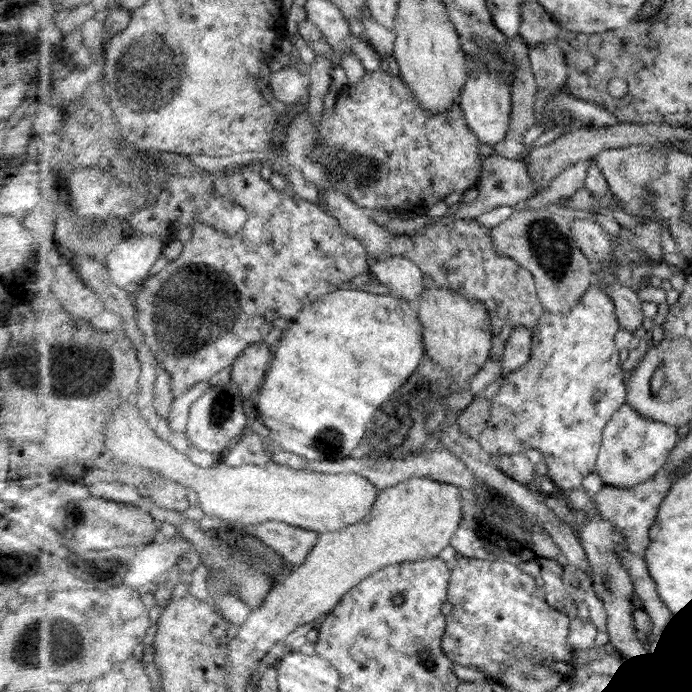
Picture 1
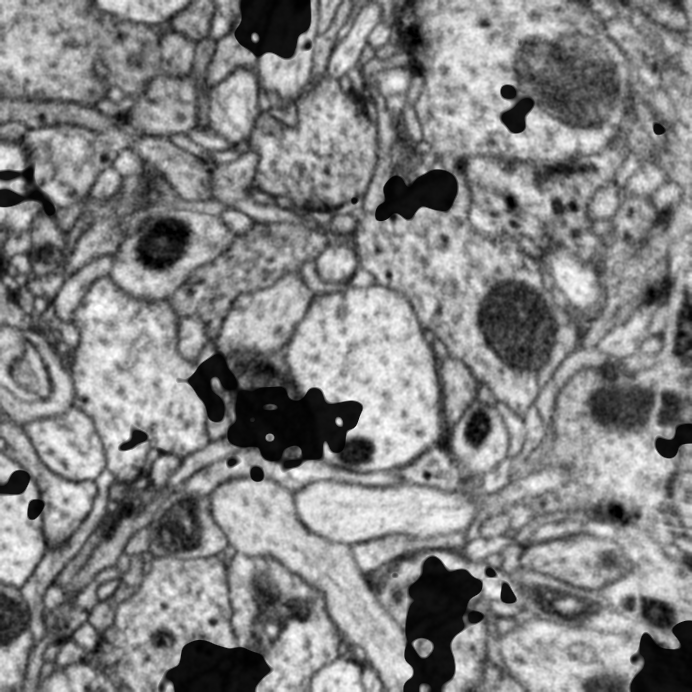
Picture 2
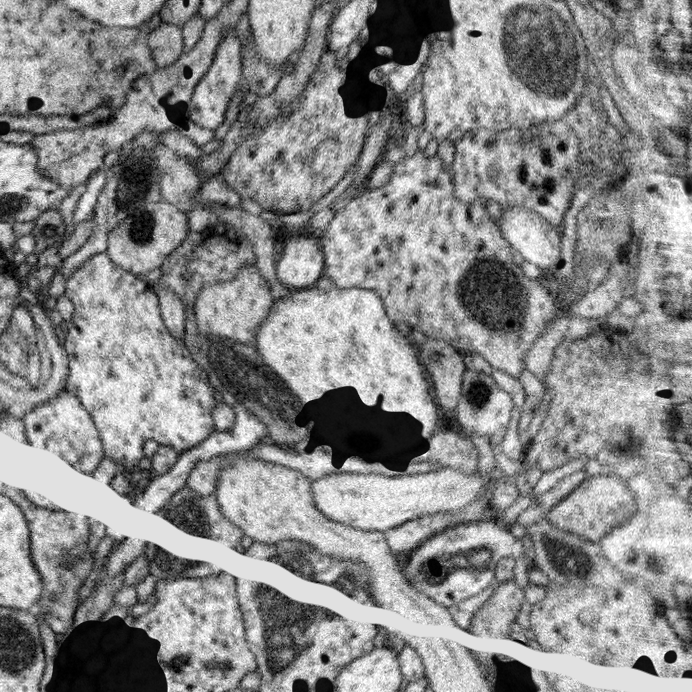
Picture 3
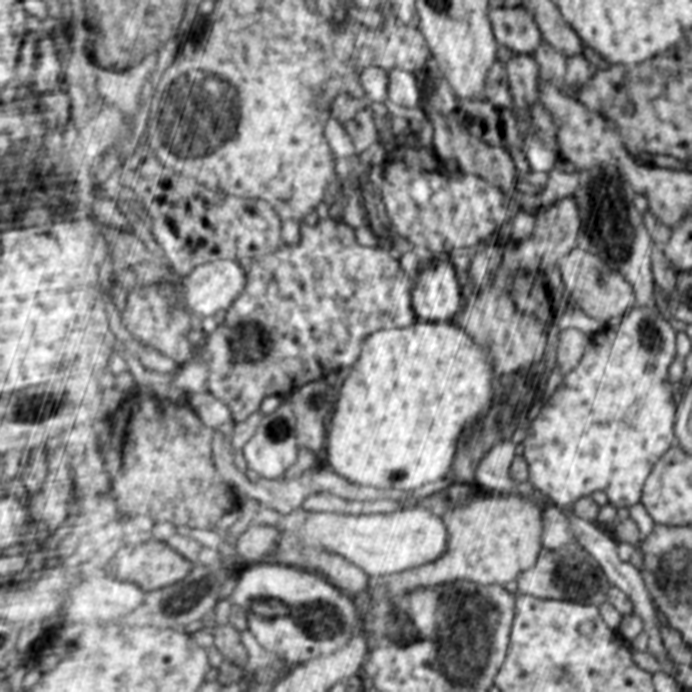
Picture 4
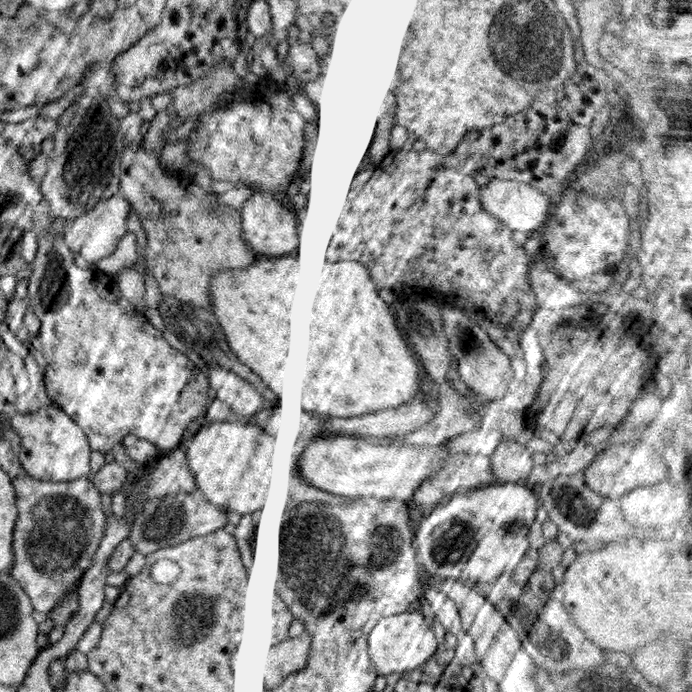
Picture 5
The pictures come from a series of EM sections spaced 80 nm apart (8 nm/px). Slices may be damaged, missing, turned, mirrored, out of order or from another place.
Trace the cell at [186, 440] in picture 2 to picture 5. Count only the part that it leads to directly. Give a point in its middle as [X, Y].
[113, 373]

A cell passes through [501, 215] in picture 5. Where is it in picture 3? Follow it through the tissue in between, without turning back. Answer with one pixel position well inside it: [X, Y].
[537, 240]

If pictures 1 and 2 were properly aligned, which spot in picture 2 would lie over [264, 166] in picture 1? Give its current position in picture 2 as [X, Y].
[440, 161]

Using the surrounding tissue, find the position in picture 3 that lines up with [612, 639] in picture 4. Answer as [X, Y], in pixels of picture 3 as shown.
[141, 618]

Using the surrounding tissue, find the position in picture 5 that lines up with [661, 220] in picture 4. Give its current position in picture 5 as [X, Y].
[36, 169]

